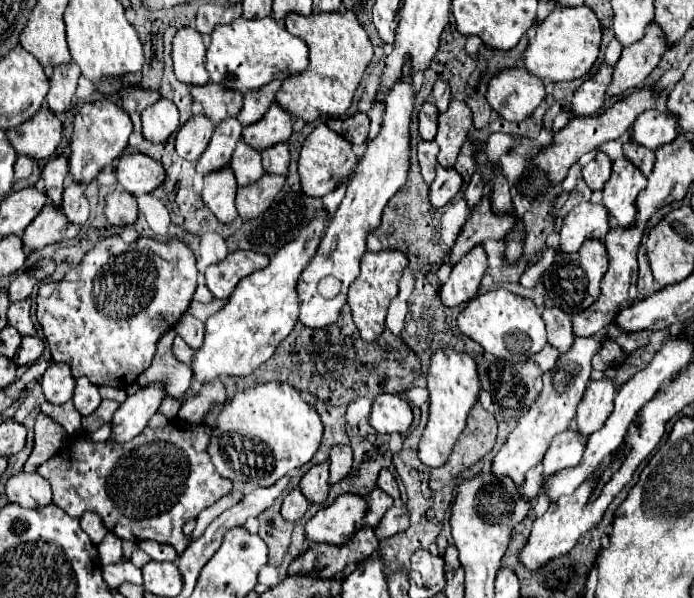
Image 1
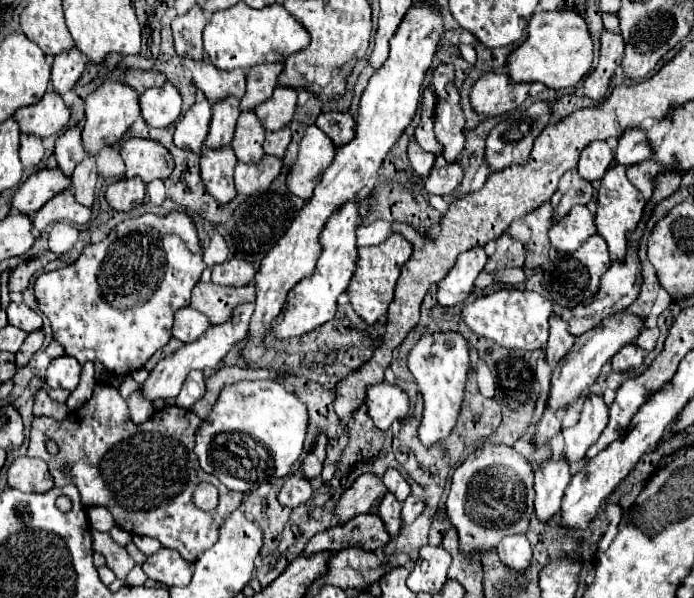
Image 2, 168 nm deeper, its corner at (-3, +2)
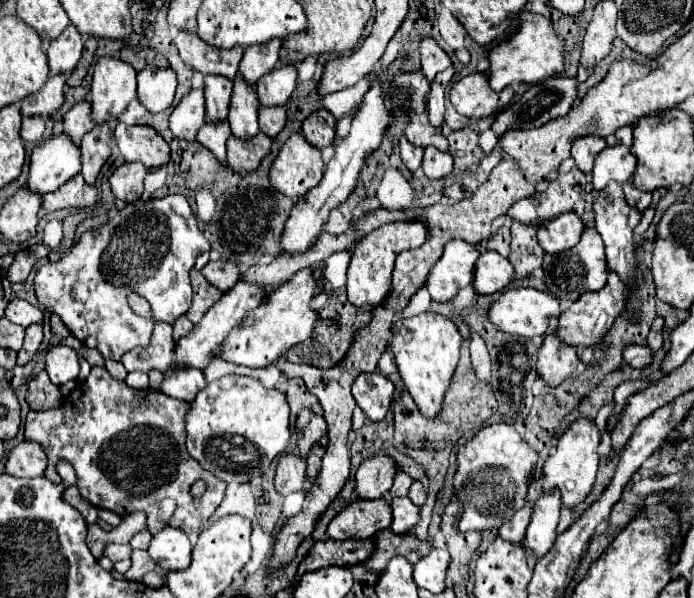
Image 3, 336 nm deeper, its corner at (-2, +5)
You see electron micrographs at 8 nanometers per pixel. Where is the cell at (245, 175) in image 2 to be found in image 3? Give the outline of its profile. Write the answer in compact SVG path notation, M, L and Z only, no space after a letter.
M257 134L253 142L241 142L239 138L229 138L227 142L227 166L239 174L255 172L261 160L271 152L271 138Z

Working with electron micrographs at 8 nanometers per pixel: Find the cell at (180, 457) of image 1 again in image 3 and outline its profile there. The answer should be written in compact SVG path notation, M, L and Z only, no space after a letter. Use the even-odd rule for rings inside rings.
M91 368L91 374L85 382L77 384L77 388L63 398L61 406L55 410L35 412L29 410L25 422L25 440L37 442L43 446L49 464L45 470L45 478L53 484L59 484L59 474L55 472L55 464L59 458L65 458L73 464L77 472L77 488L85 500L89 500L97 508L107 508L121 518L141 510L147 514L147 530L151 534L161 532L167 526L183 530L191 540L195 540L203 528L203 524L215 514L219 504L223 502L227 484L217 480L207 470L201 470L197 460L189 456L185 450L185 416L189 412L189 404L169 398L157 390L135 390L125 382L115 380L105 368ZM195 480L207 482L207 492L201 498L193 498L189 488ZM159 500L173 500L173 516L165 516L159 510Z

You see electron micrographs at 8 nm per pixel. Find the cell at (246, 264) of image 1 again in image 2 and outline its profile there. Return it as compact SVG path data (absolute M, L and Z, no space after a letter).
M232 259L212 267L212 283L216 285L242 287L242 285L248 285L252 279L254 279L254 269L252 269L252 263L248 261Z

